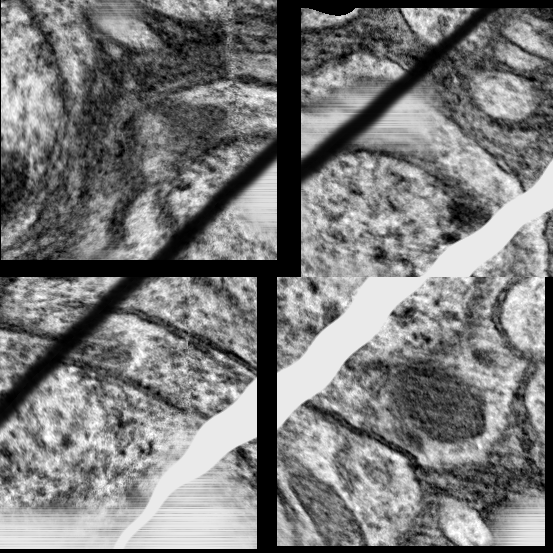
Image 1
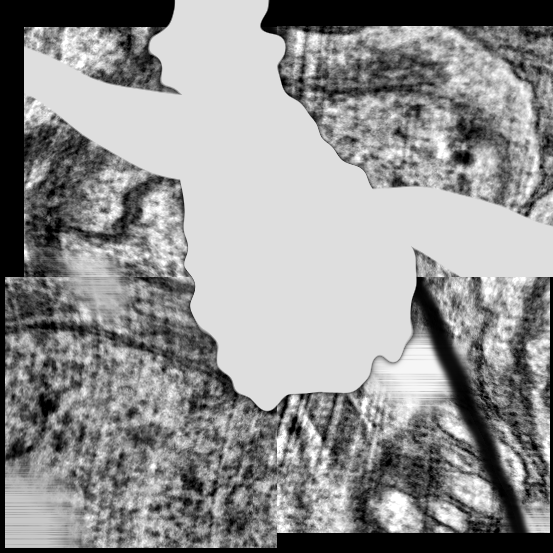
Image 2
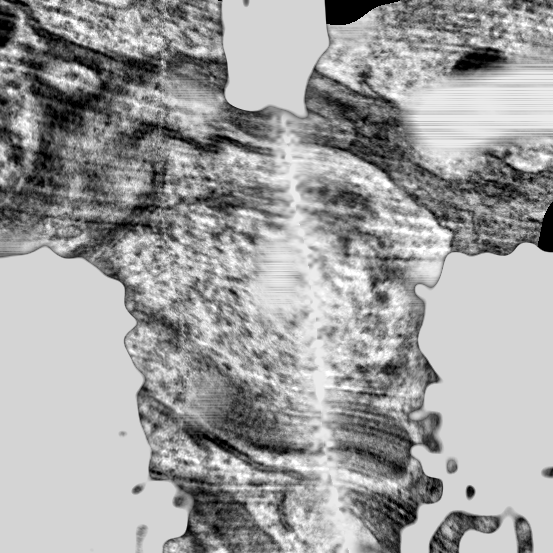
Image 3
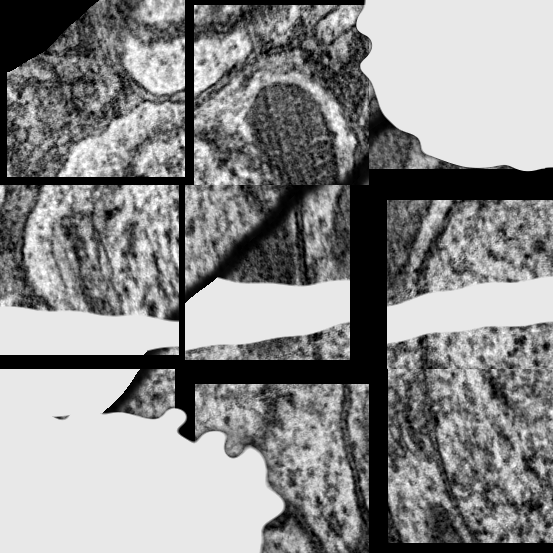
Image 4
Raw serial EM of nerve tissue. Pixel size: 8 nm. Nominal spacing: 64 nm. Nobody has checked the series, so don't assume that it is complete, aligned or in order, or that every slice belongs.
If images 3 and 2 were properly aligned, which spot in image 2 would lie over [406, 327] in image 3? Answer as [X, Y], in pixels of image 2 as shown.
[490, 191]

